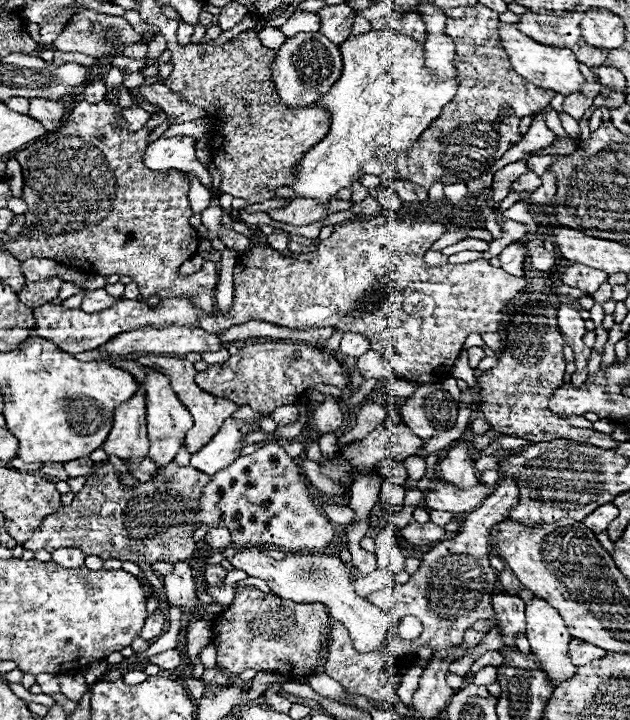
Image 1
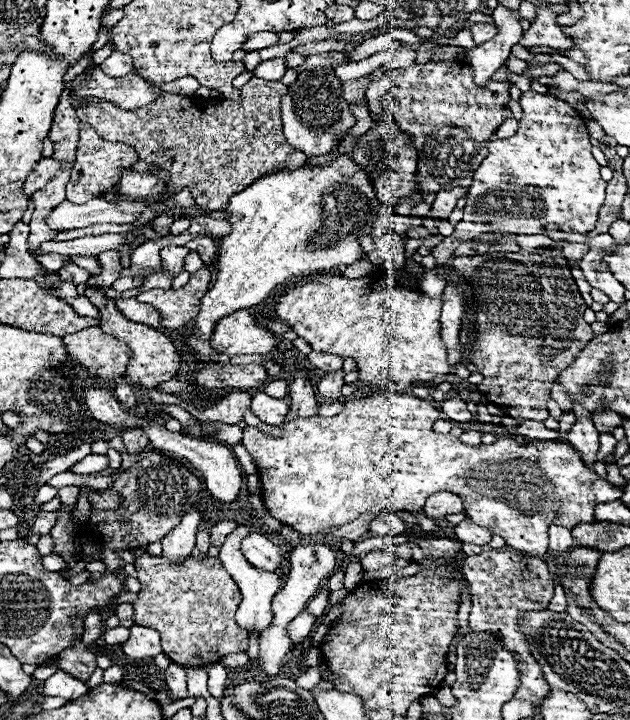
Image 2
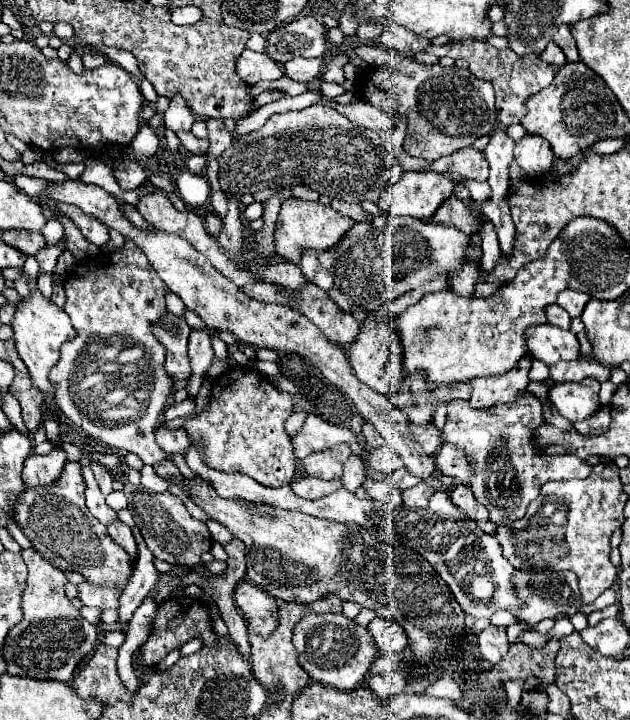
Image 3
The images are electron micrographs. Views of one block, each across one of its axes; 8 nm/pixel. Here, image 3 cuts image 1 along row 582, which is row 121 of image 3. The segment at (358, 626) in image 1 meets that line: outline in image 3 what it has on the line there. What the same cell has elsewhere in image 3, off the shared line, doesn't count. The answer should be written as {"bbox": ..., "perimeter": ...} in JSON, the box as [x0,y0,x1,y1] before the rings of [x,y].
{"bbox":[220,104,404,204],"perimeter":[[[314,104],[310,108],[298,110],[298,112],[284,112],[284,114],[274,114],[260,130],[234,140],[232,148],[228,148],[222,158],[220,158],[220,184],[222,188],[240,198],[240,194],[252,194],[264,188],[274,188],[274,186],[296,186],[304,184],[318,194],[326,194],[330,198],[346,200],[352,204],[360,204],[364,200],[368,202],[378,202],[380,192],[398,182],[398,178],[404,174],[400,160],[388,144],[372,130],[354,126],[346,116],[340,116],[330,104]]]}

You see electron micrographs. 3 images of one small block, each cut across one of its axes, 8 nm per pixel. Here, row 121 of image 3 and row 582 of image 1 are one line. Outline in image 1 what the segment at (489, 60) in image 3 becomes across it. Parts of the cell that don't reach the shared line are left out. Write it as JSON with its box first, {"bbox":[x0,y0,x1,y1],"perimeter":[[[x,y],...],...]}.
{"bbox":[500,570,524,596],"perimeter":[[[510,570],[500,572],[500,582],[502,582],[504,592],[510,594],[510,596],[518,596],[518,592],[524,588],[524,586],[520,584],[520,580],[514,576],[514,572],[510,572]]]}

